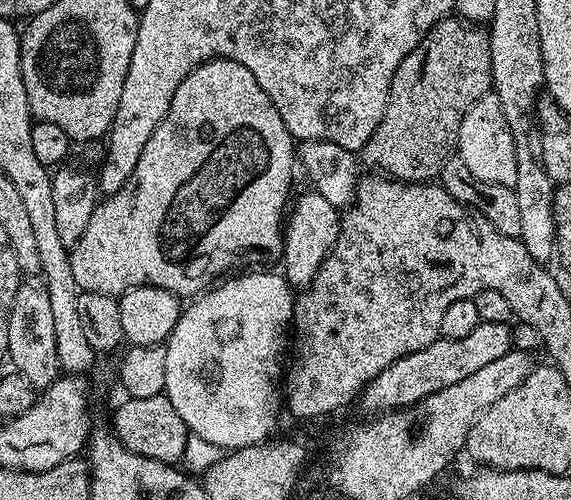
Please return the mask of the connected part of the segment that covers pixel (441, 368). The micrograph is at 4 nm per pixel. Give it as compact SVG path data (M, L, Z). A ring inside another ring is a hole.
M481 322L476 329L472 329L472 333L468 333L468 337L460 337L459 339L439 337L435 339L432 345L428 345L416 353L408 353L404 357L400 357L400 361L388 365L388 369L384 369L384 373L377 375L362 390L360 404L362 403L364 410L370 411L366 413L385 413L387 411L411 408L414 405L412 403L421 404L429 395L435 395L440 389L448 389L448 385L456 385L460 381L464 381L464 377L468 377L468 373L476 373L479 369L484 369L484 365L504 357L504 353L508 353L512 349L510 329L504 323Z

